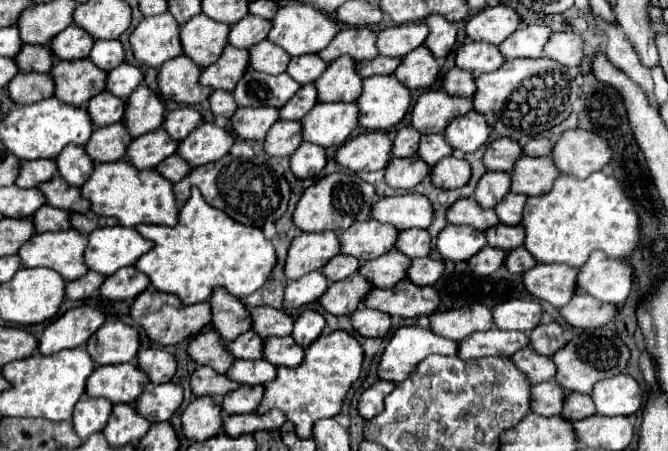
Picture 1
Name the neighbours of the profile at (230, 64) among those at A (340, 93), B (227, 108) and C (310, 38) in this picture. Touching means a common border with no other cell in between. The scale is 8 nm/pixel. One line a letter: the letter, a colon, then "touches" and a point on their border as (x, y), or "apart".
A: apart
B: touches (223, 89)
C: apart

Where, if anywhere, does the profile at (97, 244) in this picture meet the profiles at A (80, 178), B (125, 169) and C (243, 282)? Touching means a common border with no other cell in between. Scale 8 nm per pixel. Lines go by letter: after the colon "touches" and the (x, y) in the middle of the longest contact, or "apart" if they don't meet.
A: apart
B: touches (127, 226)
C: touches (148, 239)

